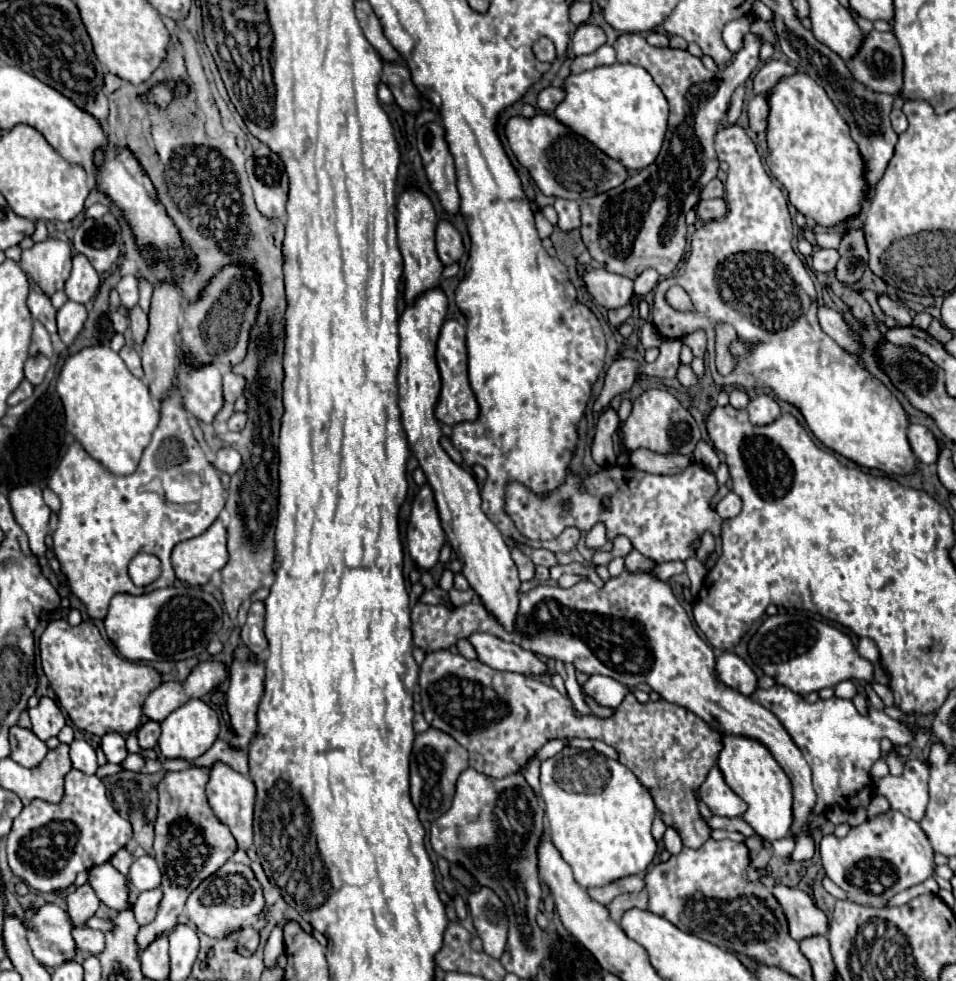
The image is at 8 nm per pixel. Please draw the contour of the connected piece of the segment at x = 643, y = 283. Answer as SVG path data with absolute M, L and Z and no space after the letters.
M646 269L642 275L636 277L634 281L634 297L646 297L646 293L650 293L660 277L652 277L652 269Z

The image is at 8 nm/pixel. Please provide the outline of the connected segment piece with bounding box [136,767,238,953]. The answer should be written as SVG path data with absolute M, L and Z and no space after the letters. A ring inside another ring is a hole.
M188 767L184 771L166 773L166 777L158 785L160 803L158 803L158 817L156 817L154 853L156 853L158 867L162 869L164 899L160 903L160 911L158 911L156 919L152 923L140 927L140 931L136 935L136 945L138 945L140 953L148 947L148 943L152 943L154 939L158 939L164 933L170 933L176 927L178 915L182 913L188 895L206 877L214 875L238 849L236 839L228 831L228 825L220 823L220 819L216 819L212 807L208 805L208 799L204 793L206 781L208 781L208 769L204 771L202 767ZM196 835L202 837L202 841L204 841L206 853L202 853L202 859L198 859L196 841L188 839L188 837L196 837Z

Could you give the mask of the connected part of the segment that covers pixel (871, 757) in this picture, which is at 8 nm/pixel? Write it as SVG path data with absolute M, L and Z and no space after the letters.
M774 685L770 689L758 689L752 695L754 701L758 701L762 707L770 709L786 727L786 731L790 733L790 737L794 739L794 743L798 745L798 749L804 753L804 759L808 761L810 769L812 769L812 781L814 781L814 789L818 795L818 803L814 813L822 815L826 813L828 807L838 805L846 811L854 811L856 807L868 807L870 799L872 799L872 777L870 777L870 769L872 765L880 759L880 741L884 737L888 737L892 741L892 745L910 745L914 741L914 731L912 727L906 727L904 723L888 717L884 713L884 703L880 699L880 713L868 713L860 715L854 707L852 701L844 701L838 697L832 699L818 699L816 703L806 703L802 695L796 695L794 691L790 691L784 685Z

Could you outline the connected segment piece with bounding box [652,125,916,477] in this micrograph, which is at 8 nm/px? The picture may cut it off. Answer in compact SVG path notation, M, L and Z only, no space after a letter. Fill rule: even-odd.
M726 125L724 129L720 129L720 131L716 133L716 153L718 153L718 159L724 159L724 161L730 165L730 169L728 169L728 179L726 179L726 183L724 183L724 187L726 187L728 213L726 213L722 219L714 219L714 221L702 225L700 229L696 229L696 233L692 235L692 251L690 251L690 257L688 257L688 261L686 261L686 273L684 273L682 277L662 279L662 281L658 283L658 287L654 289L654 305L652 305L652 323L654 323L654 327L656 327L658 333L660 333L662 337L666 337L666 339L682 339L682 337L686 337L688 333L694 333L694 331L698 331L698 329L706 331L706 335L708 335L708 369L710 369L714 381L716 381L720 387L742 387L742 389L770 387L776 397L780 397L780 399L796 405L796 407L802 411L802 415L804 415L810 431L812 431L828 449L836 451L838 455L854 461L854 463L860 465L860 467L878 469L878 471L882 471L882 473L886 473L886 475L890 475L890 477L894 477L894 475L902 477L902 475L914 473L914 471L916 471L916 459L914 459L914 453L912 453L910 443L906 441L908 421L906 421L906 413L904 413L902 405L898 403L898 399L896 399L876 377L872 377L848 351L844 351L844 349L842 349L832 337L828 337L828 335L820 329L820 325L818 325L818 317L816 317L816 307L818 307L818 305L814 305L814 301L816 301L816 291L814 291L812 279L810 279L804 263L800 261L800 257L798 257L798 255L794 253L794 249L792 249L792 235L794 235L792 231L794 231L794 229L792 229L792 219L790 219L790 213L788 213L788 199L784 197L784 193L780 191L780 187L778 187L776 183L772 183L770 175L766 173L766 169L764 169L764 165L762 165L762 161L760 161L760 155L758 155L758 151L756 151L754 141L746 135L746 131L744 131L740 125ZM672 285L680 285L682 289L686 289L686 293L688 293L690 299L692 299L692 307L694 307L692 311L676 311L676 309L672 309L672 307L666 303L666 297L664 297L664 295L666 295L666 291L668 291ZM716 323L730 323L730 325L736 329L736 333L738 333L738 343L734 343L734 351L736 351L736 355L738 355L738 367L736 367L730 375L726 375L726 377L722 377L722 375L716 371L716 367L714 367L714 325L716 325ZM752 339L760 341L760 345L756 345L756 347L750 349L750 347L746 347L744 343L746 343L746 341L752 341Z

